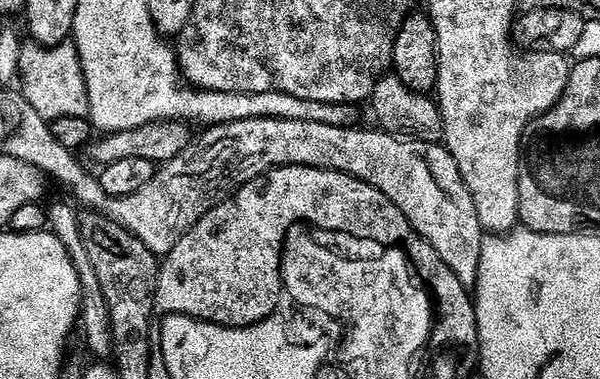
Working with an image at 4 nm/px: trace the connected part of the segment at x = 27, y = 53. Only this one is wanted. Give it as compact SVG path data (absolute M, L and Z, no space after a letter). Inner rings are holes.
M34 42L24 45L21 50L18 75L19 82L23 84L21 90L23 97L46 121L61 119L63 116L89 117L90 100L85 73L82 71L74 43L61 43L55 47L44 47Z

